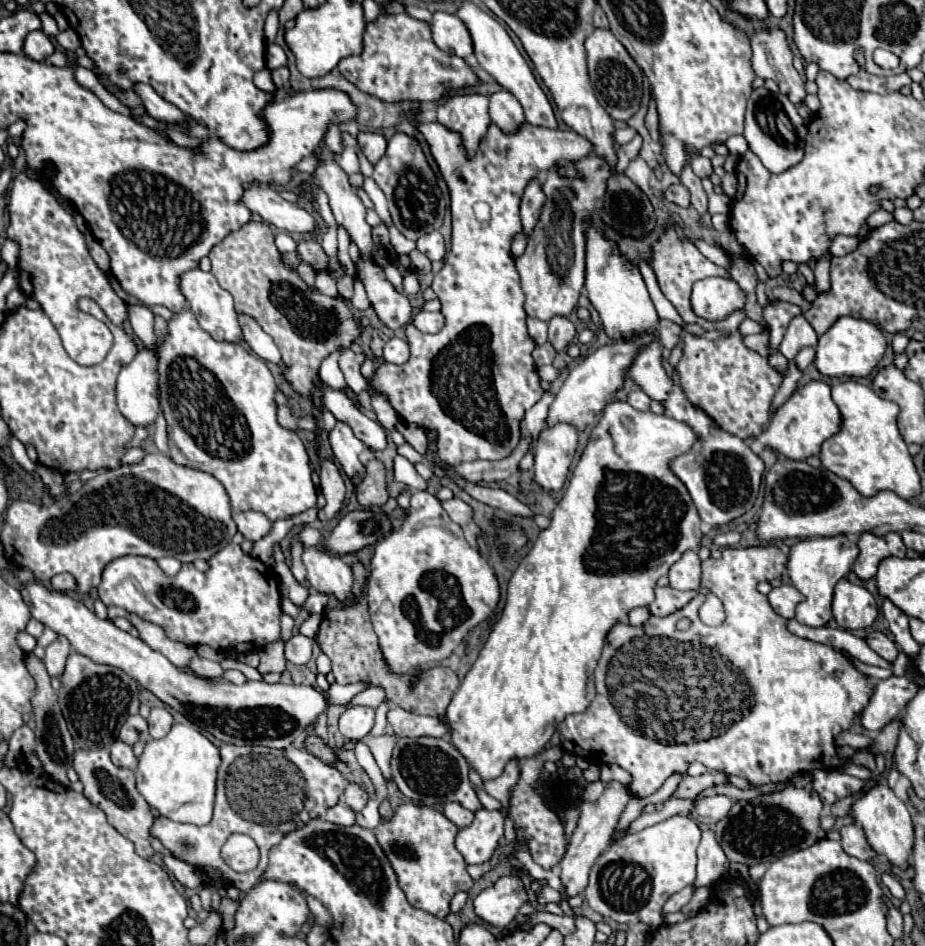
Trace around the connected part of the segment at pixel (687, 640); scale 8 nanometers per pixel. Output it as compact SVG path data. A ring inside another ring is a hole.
M765 544L765 546L751 546L751 548L725 548L721 552L721 558L709 558L703 562L703 578L701 584L707 586L725 606L725 622L719 626L705 626L699 616L697 610L703 604L705 596L695 596L685 608L677 610L675 614L669 614L665 618L657 618L651 616L643 626L633 628L633 626L625 626L625 624L615 624L613 630L607 634L607 644L603 648L603 656L599 660L599 666L595 670L595 688L597 688L597 696L595 700L587 706L585 712L581 714L569 714L561 724L559 724L559 732L561 732L561 746L563 750L581 756L589 762L595 764L607 764L607 762L615 762L621 768L625 768L633 780L629 784L629 790L633 796L637 798L647 798L651 794L655 794L665 780L671 774L685 774L691 762L701 762L707 768L715 768L715 770L725 770L727 774L737 774L743 776L747 780L751 780L753 784L771 784L771 782L779 782L779 780L787 780L789 776L797 774L797 772L813 772L813 770L833 770L837 766L843 764L857 764L857 766L865 766L869 770L875 770L875 756L869 750L857 750L851 758L843 760L837 754L837 744L835 738L841 732L847 732L849 726L855 724L855 718L859 716L859 712L863 712L865 704L869 704L869 696L873 694L873 680L867 674L861 674L853 662L841 654L839 650L831 648L831 646L823 646L823 644L815 644L811 640L799 638L795 634L791 634L787 630L787 620L783 616L779 616L777 612L773 612L769 600L765 594L761 594L757 590L759 582L771 582L775 578L781 578L785 572L787 564L787 554L773 546L773 544ZM679 618L691 618L691 628L687 632L679 632L677 630L677 620Z

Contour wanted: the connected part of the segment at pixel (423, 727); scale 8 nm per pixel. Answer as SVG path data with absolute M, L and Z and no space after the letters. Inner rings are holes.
M391 706L387 712L387 722L393 728L397 736L409 736L409 738L445 738L449 736L449 726L433 716L419 716L413 712L407 712L399 706Z

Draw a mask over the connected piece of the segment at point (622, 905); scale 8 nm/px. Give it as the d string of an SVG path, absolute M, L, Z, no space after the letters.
M675 814L655 826L615 840L593 864L585 888L587 904L619 924L643 922L649 928L663 924L661 908L669 896L693 884L701 830L691 816Z

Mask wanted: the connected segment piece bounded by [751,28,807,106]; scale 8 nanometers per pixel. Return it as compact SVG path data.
M759 30L751 38L753 48L753 70L761 78L771 78L779 84L781 94L785 94L795 106L805 102L805 82L793 68L793 54L787 46L785 34L781 30Z

